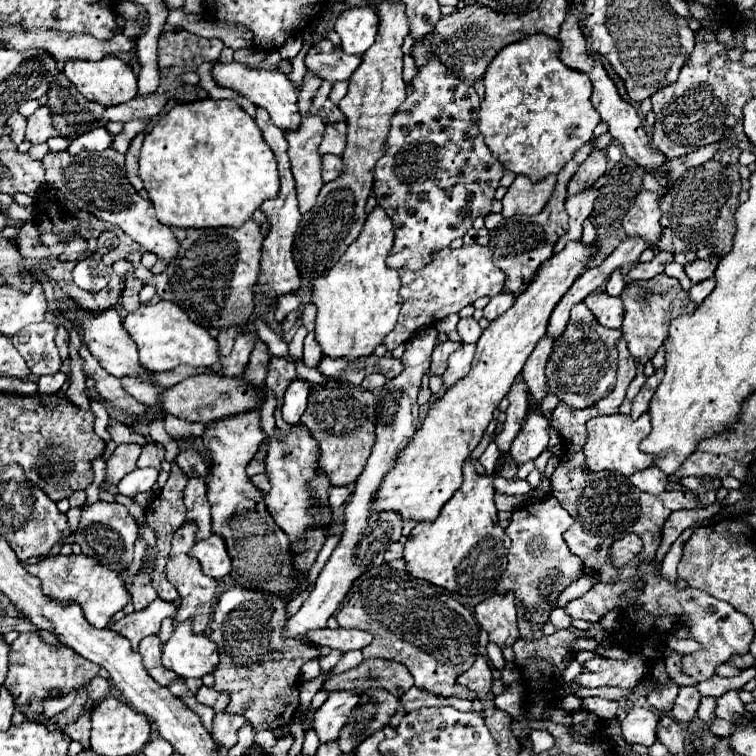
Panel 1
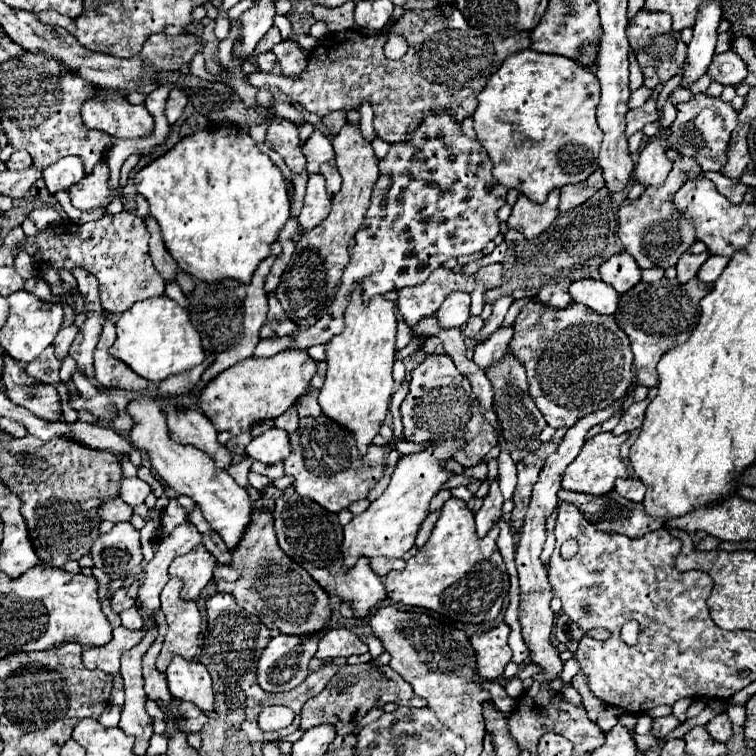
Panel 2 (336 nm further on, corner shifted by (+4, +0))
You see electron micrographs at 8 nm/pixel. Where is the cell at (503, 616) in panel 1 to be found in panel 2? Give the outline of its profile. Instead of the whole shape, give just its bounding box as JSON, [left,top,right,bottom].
[472,622,512,680]

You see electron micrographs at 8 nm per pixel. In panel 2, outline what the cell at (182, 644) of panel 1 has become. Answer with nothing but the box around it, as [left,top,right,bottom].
[166,654,212,712]

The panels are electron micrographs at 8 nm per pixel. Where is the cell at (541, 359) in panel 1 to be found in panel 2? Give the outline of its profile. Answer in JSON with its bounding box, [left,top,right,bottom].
[536,278,572,308]

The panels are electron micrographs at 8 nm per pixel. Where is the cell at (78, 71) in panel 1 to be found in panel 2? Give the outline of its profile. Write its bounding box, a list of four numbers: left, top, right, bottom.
[82,90,154,138]

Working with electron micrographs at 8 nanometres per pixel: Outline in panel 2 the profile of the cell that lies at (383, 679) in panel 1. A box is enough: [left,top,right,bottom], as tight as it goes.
[302,662,424,734]

